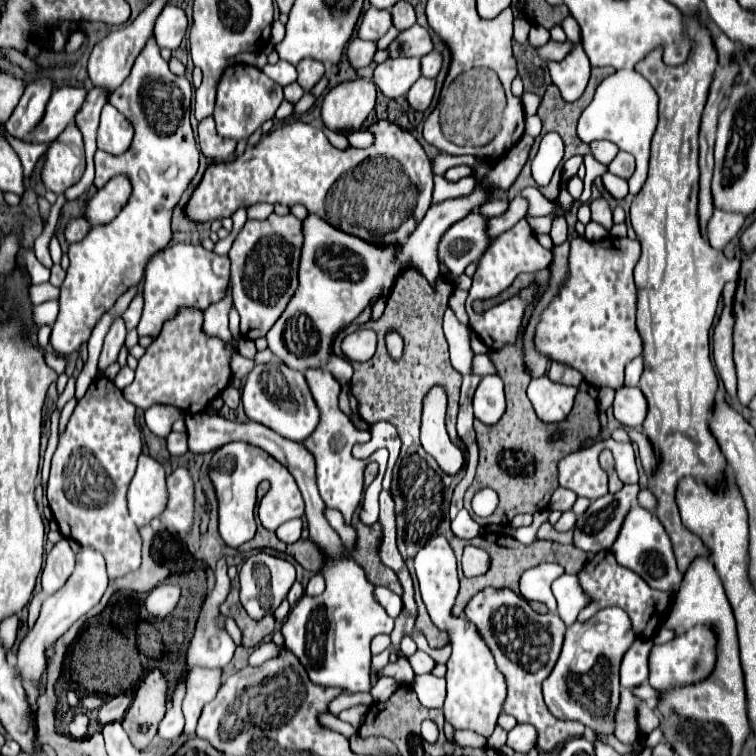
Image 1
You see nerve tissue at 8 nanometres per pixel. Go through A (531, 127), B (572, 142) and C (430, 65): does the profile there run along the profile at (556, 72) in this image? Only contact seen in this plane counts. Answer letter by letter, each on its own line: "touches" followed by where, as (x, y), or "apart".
A: apart
B: touches (579, 96)
C: apart

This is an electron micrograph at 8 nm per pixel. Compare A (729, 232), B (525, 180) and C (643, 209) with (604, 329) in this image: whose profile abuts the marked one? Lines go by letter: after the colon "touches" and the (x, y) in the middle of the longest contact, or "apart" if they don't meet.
A: apart
B: apart
C: touches (636, 297)

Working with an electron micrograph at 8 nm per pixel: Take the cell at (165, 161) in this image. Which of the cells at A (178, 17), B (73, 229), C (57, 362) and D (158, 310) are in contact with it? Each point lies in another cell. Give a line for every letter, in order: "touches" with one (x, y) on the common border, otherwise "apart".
A: touches (156, 41)
B: touches (84, 237)
C: touches (58, 353)
D: touches (150, 258)

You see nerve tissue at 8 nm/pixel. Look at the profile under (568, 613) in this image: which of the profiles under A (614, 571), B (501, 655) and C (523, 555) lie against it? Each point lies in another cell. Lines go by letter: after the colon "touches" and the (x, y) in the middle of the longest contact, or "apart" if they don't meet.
A: touches (585, 593)
B: touches (562, 619)
C: touches (571, 574)

